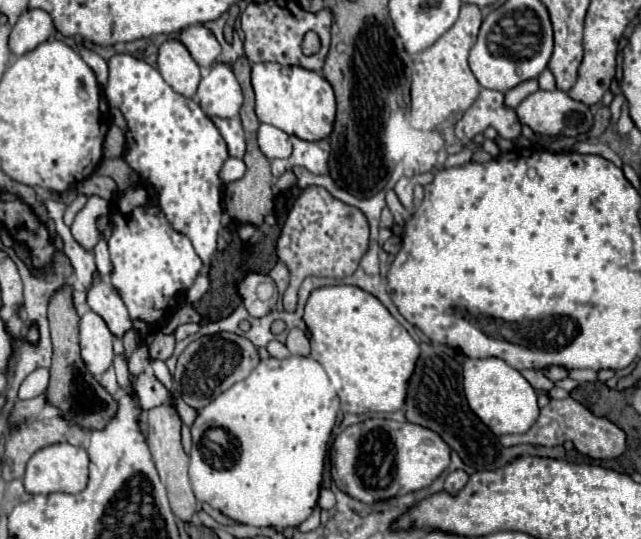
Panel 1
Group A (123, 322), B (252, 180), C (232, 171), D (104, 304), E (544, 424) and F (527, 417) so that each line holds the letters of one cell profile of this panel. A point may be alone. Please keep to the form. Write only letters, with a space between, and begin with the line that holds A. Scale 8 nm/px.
A D
B
C
E
F

